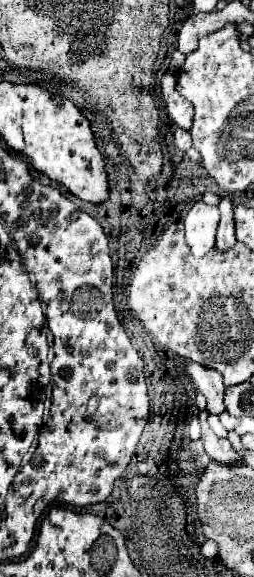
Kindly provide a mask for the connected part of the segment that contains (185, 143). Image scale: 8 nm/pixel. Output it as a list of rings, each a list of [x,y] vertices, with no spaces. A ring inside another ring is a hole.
[[[177,129],[177,131],[175,131],[175,137],[173,137],[173,143],[175,143],[175,147],[177,147],[179,151],[187,151],[187,149],[191,147],[191,135],[189,135],[189,131]]]

